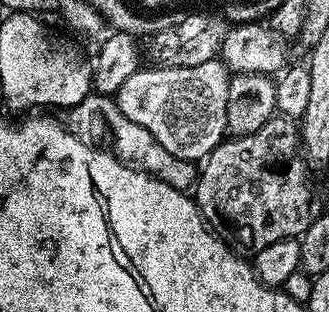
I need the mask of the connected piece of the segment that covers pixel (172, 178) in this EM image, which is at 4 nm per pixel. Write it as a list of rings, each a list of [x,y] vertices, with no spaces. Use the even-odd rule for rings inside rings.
[[[91,92],[84,99],[73,102],[64,116],[64,124],[70,132],[75,133],[81,141],[85,141],[91,147],[98,147],[107,137],[108,148],[115,157],[122,160],[124,165],[131,165],[134,169],[142,169],[145,173],[151,173],[153,177],[159,177],[164,183],[172,187],[186,191],[195,184],[196,165],[193,161],[185,161],[160,147],[156,139],[152,139],[149,131],[144,131],[140,123],[132,123],[124,111],[120,111],[117,100],[114,97],[106,97],[102,93]]]

